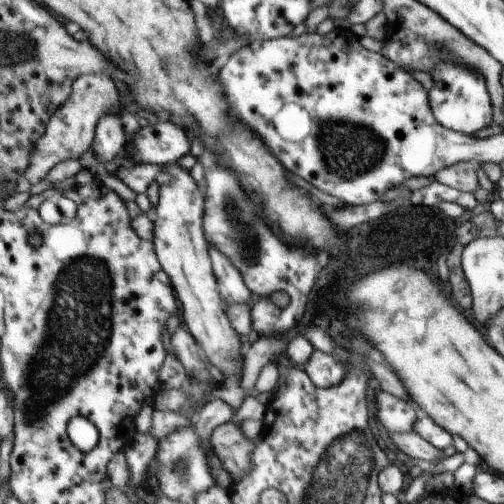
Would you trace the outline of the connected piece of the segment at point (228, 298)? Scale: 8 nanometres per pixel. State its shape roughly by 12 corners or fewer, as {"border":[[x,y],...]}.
{"border":[[219,248],[210,256],[227,304],[251,303],[243,275]]}

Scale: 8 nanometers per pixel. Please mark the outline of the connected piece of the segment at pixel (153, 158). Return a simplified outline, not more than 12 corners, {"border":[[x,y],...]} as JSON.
{"border":[[153,122],[129,140],[141,162],[171,164],[189,154],[185,130]]}

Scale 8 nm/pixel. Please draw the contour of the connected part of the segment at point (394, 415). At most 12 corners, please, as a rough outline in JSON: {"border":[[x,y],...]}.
{"border":[[380,389],[373,396],[387,433],[412,430],[419,412]]}

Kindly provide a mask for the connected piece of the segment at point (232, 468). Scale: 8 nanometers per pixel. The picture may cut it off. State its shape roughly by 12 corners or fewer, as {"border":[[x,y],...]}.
{"border":[[240,422],[223,423],[212,434],[215,454],[234,483],[253,470],[256,443]]}

